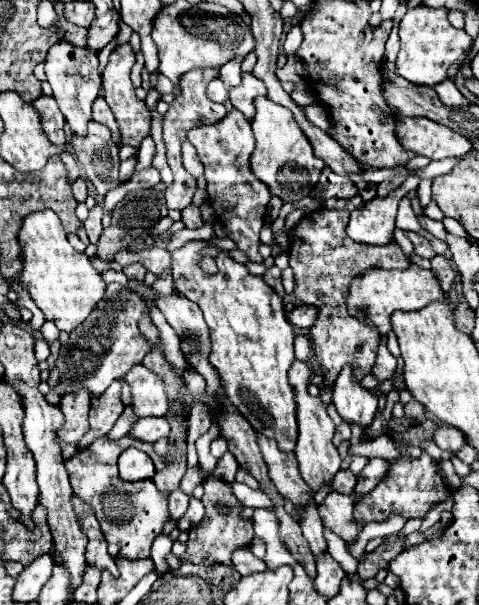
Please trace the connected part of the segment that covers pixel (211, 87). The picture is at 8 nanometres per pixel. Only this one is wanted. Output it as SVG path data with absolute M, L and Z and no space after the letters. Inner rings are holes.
M214 78L214 80L208 84L208 98L214 100L214 102L220 102L220 104L226 102L226 98L228 98L228 88L226 88L226 84L224 84L220 78Z

